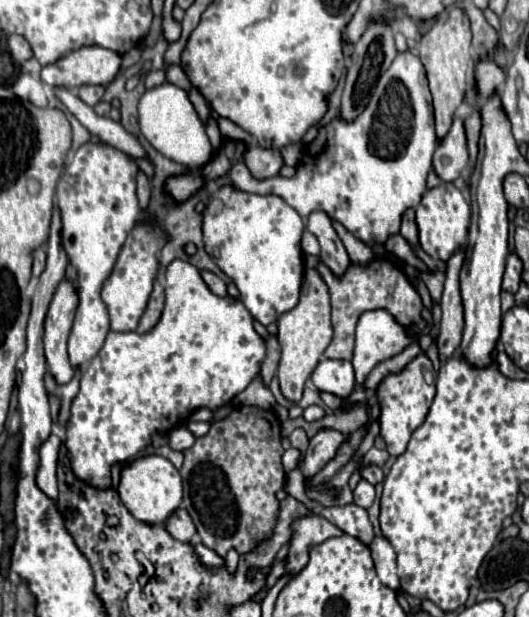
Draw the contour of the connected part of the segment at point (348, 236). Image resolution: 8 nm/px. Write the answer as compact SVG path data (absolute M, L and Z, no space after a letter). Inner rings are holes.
M334 221L334 229L336 229L338 237L342 239L342 243L344 243L346 251L348 251L350 261L360 261L360 265L364 265L364 261L370 261L374 257L372 249L364 241L360 241L358 237L354 237L342 223Z

